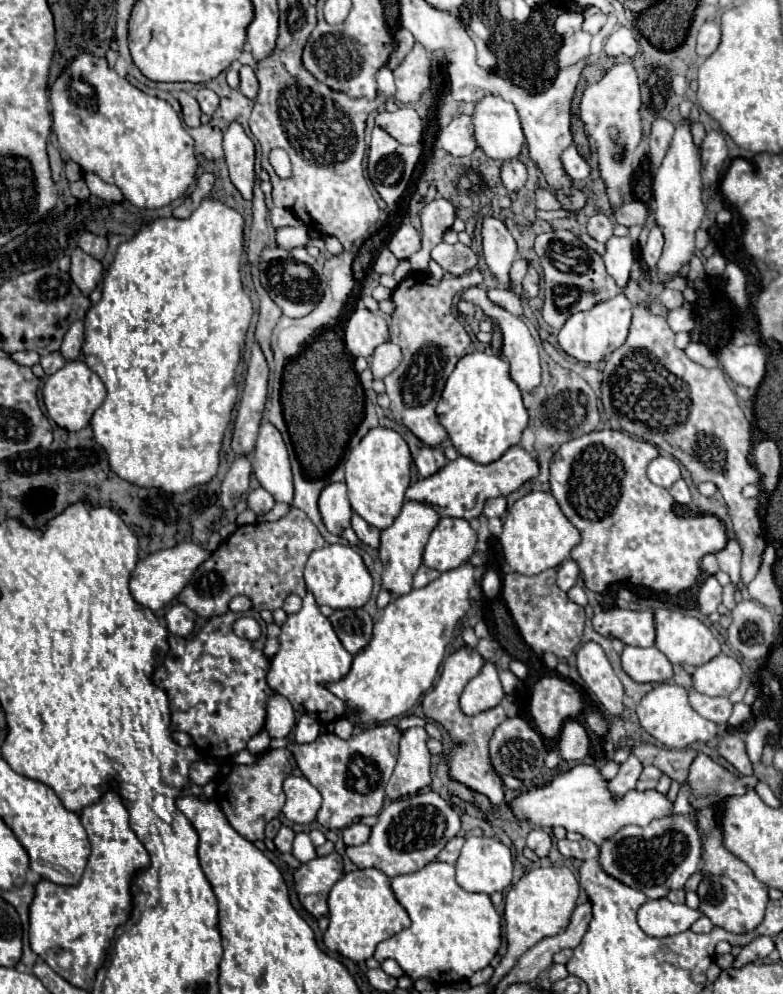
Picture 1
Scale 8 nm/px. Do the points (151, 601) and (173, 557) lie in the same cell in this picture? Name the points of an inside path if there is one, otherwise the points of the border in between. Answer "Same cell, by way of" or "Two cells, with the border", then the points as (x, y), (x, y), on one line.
Same cell, by way of (162, 581)

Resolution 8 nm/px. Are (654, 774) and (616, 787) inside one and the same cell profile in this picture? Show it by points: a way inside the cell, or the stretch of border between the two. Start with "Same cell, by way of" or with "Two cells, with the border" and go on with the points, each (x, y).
Two cells, with the border (635, 789), (636, 784), (638, 783), (638, 778), (642, 773), (643, 765)

